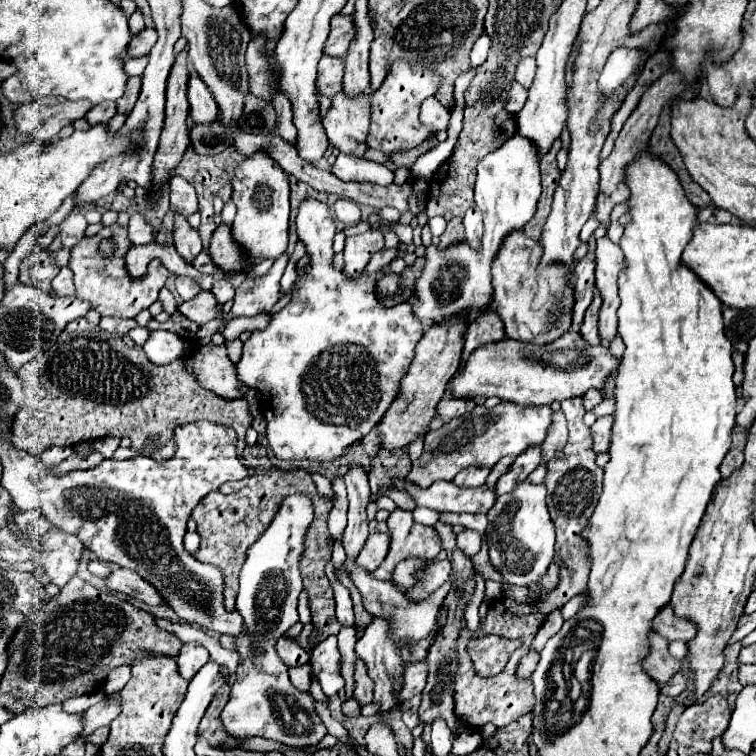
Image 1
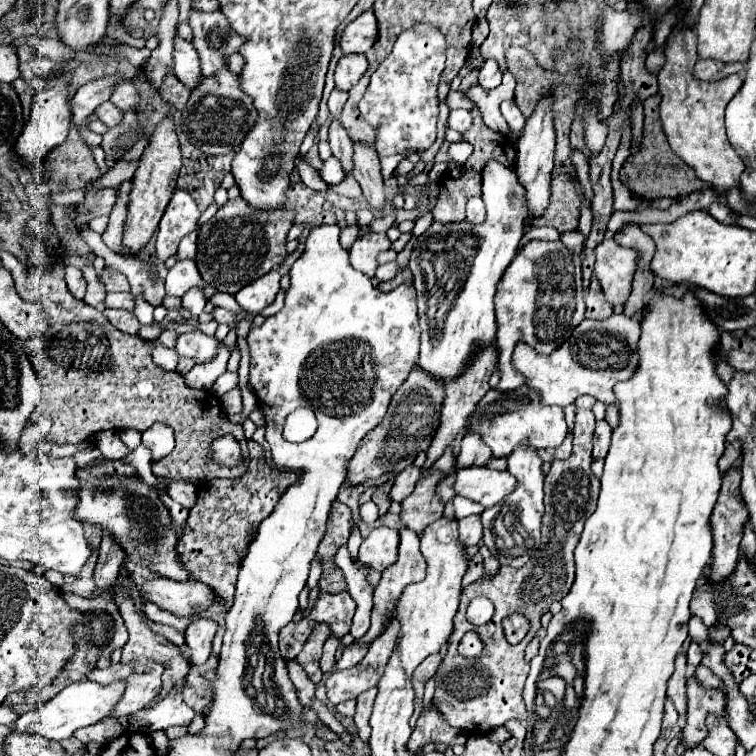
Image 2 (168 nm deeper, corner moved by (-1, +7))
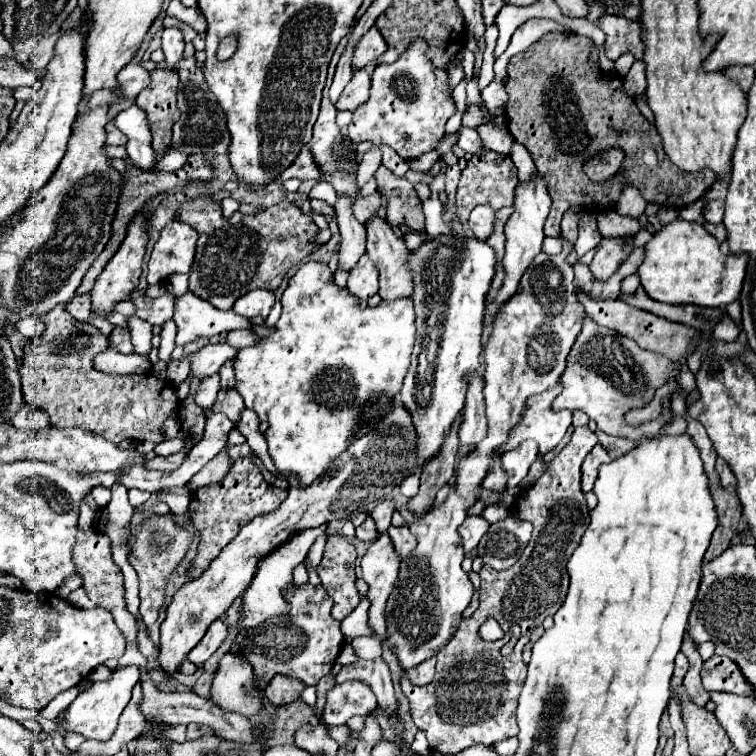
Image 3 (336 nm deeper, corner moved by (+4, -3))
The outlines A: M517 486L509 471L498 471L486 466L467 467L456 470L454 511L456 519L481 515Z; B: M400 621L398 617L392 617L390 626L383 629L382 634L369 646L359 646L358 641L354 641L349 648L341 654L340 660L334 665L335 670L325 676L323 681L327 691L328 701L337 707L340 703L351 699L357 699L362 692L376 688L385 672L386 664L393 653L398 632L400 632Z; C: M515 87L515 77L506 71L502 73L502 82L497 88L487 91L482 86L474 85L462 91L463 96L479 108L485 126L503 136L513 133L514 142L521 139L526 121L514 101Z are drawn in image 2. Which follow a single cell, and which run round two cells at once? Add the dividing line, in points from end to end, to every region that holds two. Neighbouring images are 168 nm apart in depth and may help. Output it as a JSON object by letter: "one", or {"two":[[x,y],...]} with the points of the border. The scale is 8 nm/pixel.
{"A":{"two":[[456,495],[463,495],[466,498],[473,499],[485,509]]},"B":{"two":[[369,646],[364,656],[356,664],[345,669],[335,670]]},"C":{"two":[[513,99],[505,99],[499,105],[500,113],[510,132]]}}

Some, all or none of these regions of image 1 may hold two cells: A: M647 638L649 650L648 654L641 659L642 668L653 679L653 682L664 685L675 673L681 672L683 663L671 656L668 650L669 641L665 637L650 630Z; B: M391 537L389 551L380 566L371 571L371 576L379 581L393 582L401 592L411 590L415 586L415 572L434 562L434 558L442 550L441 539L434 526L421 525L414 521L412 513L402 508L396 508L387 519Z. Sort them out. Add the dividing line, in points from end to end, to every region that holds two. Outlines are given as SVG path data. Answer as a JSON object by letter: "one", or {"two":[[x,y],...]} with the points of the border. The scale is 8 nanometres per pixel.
{"A":"one","B":{"two":[[426,564],[416,558],[406,558],[393,568],[393,581]]}}

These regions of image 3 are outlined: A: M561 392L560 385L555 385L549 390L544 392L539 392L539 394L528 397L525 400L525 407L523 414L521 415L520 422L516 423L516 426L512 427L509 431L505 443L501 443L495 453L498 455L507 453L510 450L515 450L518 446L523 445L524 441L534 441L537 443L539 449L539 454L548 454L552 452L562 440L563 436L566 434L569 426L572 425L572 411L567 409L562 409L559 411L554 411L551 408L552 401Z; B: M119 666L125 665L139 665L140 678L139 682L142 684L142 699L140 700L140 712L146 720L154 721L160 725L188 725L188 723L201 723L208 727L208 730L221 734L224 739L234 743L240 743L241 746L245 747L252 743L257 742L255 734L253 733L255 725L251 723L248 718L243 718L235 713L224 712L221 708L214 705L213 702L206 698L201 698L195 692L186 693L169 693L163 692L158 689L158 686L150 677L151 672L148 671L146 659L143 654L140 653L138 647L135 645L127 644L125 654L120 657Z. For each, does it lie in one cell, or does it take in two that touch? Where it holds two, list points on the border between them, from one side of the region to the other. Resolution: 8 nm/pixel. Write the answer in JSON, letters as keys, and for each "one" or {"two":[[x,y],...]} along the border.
{"A":"one","B":"one"}

